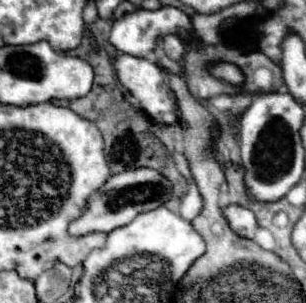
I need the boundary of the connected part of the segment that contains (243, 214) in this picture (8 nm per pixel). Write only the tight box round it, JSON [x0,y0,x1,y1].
[224,206,258,238]

